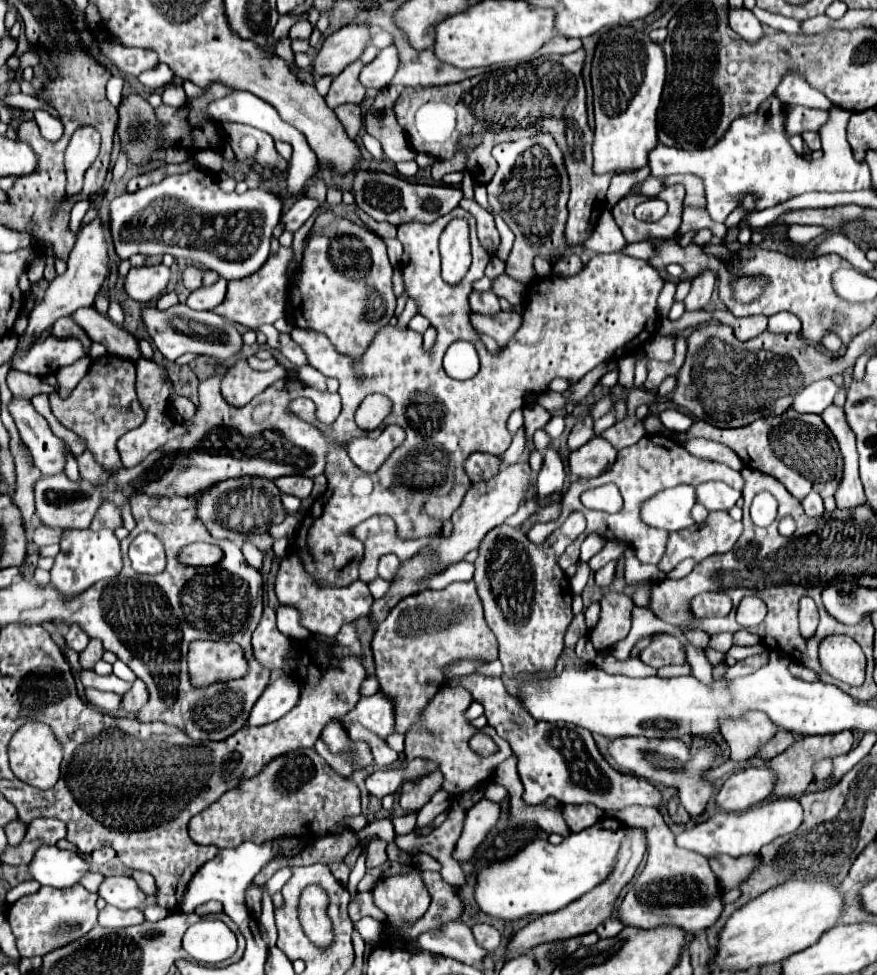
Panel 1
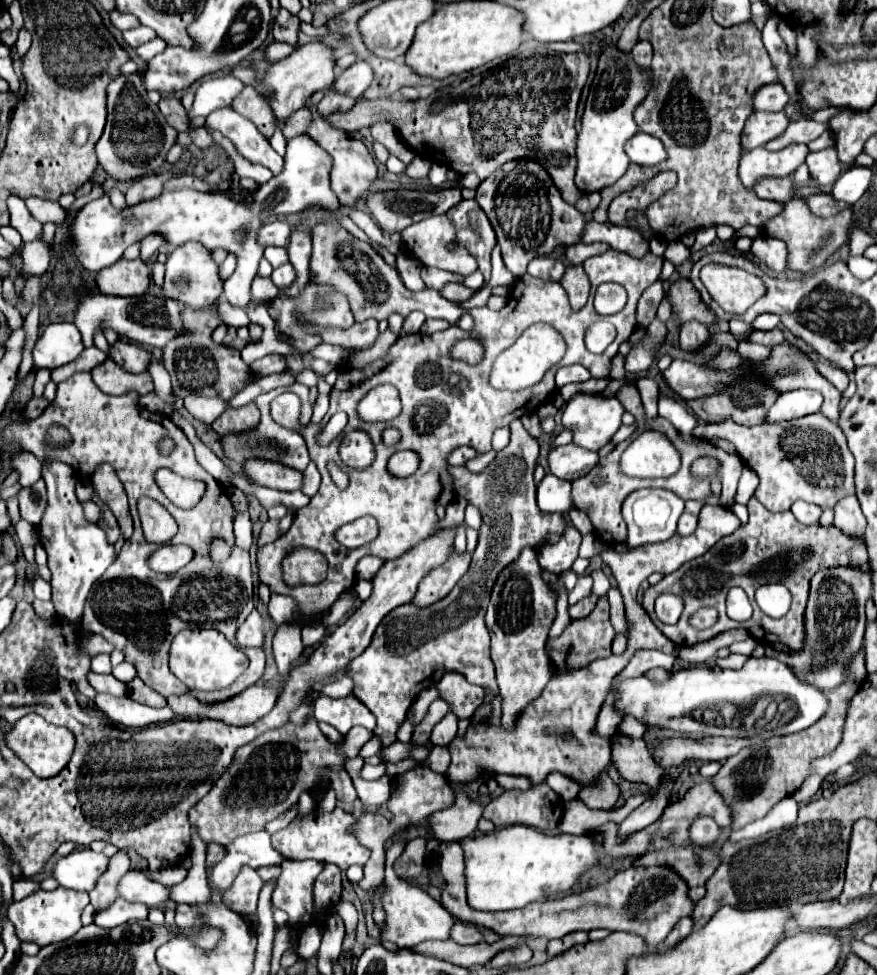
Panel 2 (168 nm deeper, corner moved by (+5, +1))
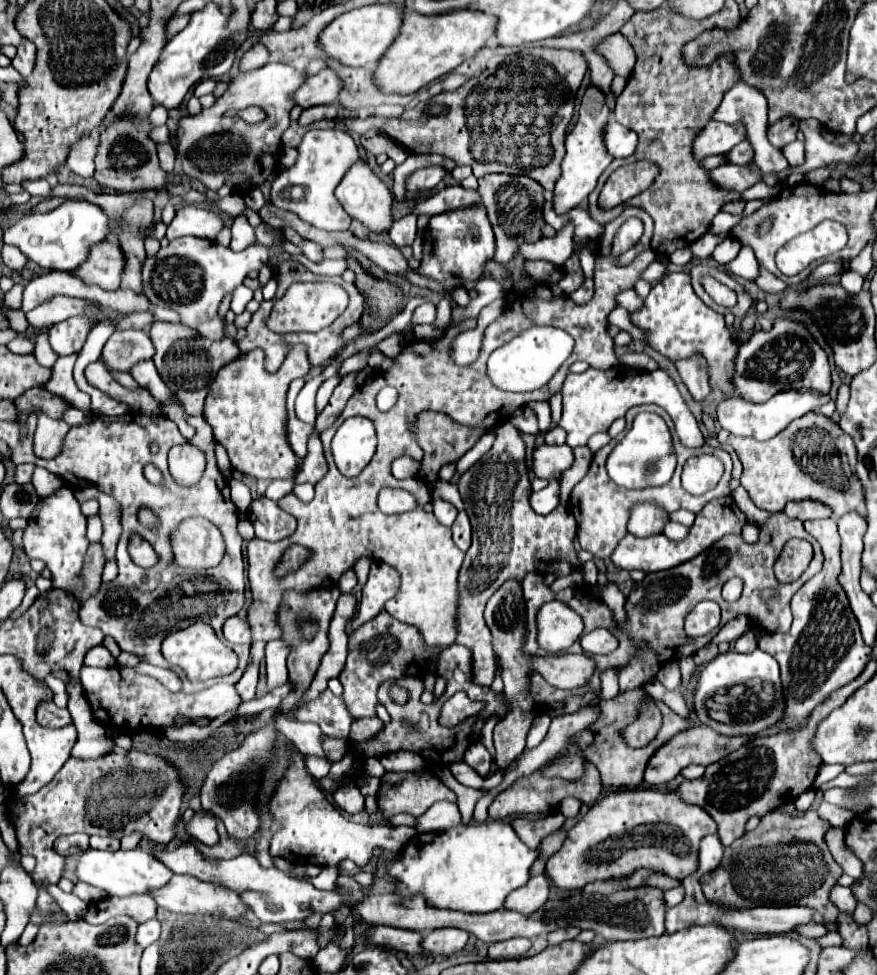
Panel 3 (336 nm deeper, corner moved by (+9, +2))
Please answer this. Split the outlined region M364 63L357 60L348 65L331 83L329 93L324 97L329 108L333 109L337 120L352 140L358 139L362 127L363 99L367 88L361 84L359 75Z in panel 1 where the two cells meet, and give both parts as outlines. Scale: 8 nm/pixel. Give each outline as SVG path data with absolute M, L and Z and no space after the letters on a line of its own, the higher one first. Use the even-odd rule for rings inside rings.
M357 60L348 65L340 75L336 75L331 83L329 93L324 97L329 108L335 110L338 105L353 103L363 105L367 88L361 84L359 75L363 70L364 63Z
M345 103L344 105L338 105L334 112L337 120L341 122L341 126L345 129L347 136L352 140L357 140L357 134L362 127L362 105Z

